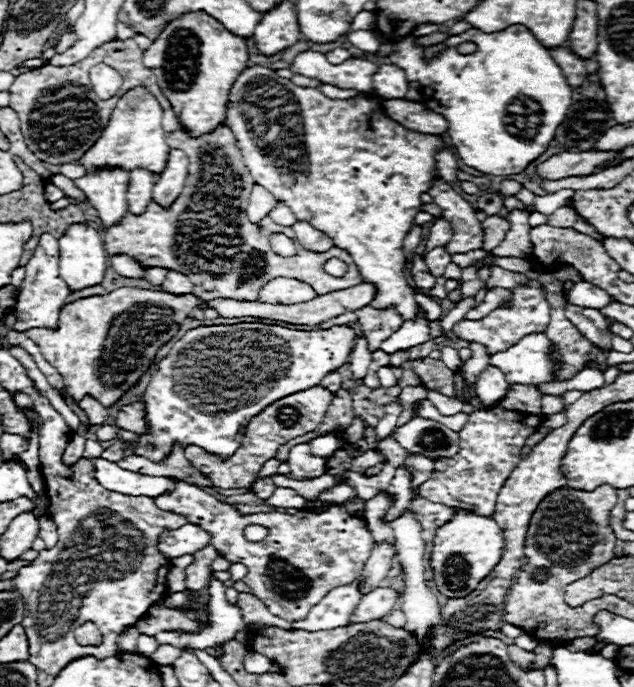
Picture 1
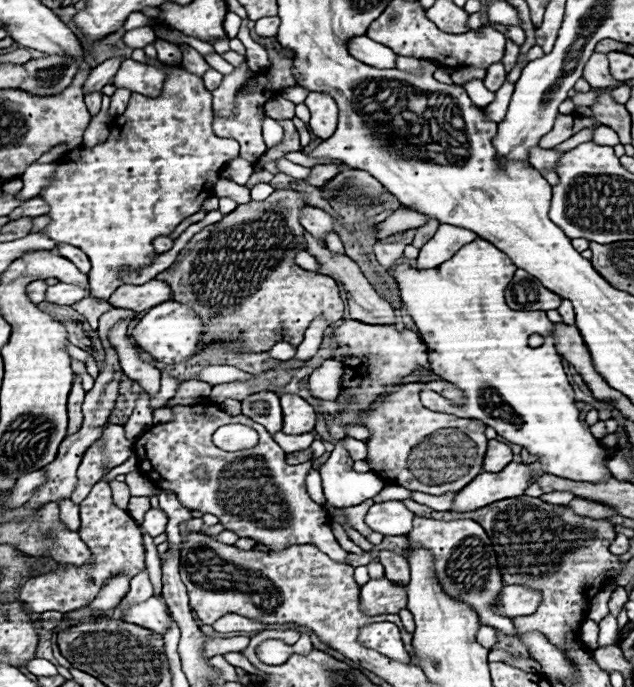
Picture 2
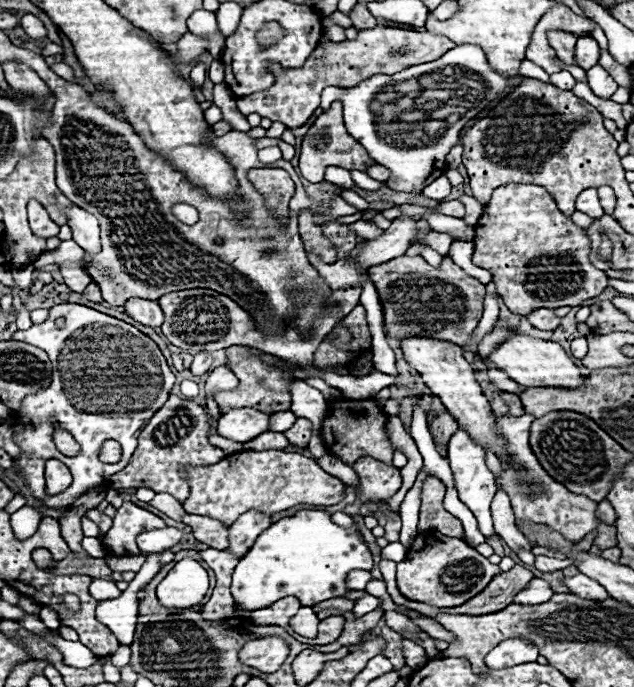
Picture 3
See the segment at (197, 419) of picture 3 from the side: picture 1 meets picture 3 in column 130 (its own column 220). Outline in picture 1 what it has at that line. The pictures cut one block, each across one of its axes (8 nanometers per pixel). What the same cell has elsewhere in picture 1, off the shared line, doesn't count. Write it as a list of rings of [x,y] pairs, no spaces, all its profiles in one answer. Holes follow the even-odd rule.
[[[316,386],[316,388],[294,392],[290,396],[276,400],[274,404],[266,406],[260,414],[250,418],[250,422],[244,426],[244,436],[242,436],[240,448],[226,460],[210,456],[210,452],[206,452],[200,446],[192,446],[192,444],[184,448],[184,454],[194,468],[198,468],[202,474],[206,474],[212,480],[214,486],[218,486],[218,488],[248,488],[254,482],[254,478],[258,476],[262,464],[266,460],[274,458],[282,444],[286,444],[288,440],[292,440],[296,436],[304,436],[308,432],[316,430],[316,426],[324,420],[326,408],[330,406],[332,398],[334,398],[334,394],[330,390]]]

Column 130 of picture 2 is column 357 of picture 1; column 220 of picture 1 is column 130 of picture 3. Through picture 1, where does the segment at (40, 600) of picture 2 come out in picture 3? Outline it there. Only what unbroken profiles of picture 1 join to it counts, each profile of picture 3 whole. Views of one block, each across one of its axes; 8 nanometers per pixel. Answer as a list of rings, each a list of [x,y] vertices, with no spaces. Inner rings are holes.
[[[124,502],[122,508],[118,508],[118,514],[114,516],[114,526],[108,530],[108,534],[102,538],[102,546],[106,550],[106,556],[136,556],[140,554],[140,548],[136,546],[138,532],[146,532],[150,528],[164,528],[166,522],[152,512],[132,504]]]

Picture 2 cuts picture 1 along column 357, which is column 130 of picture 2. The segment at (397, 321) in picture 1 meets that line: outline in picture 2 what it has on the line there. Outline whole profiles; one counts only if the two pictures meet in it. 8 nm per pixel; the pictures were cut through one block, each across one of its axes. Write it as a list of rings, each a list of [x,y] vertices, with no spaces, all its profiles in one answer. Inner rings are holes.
[[[112,308],[112,310],[108,310],[108,312],[104,312],[104,314],[100,316],[100,320],[98,320],[98,330],[100,330],[100,332],[106,332],[108,328],[112,328],[118,320],[122,320],[122,318],[126,318],[126,316],[136,316],[136,314],[134,314],[134,312],[124,312],[122,308],[120,308],[120,310]]]

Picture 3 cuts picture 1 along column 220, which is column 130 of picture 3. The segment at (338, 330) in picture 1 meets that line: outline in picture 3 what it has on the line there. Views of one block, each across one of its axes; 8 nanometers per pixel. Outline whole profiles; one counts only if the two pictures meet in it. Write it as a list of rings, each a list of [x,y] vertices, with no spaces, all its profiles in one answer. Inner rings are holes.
[[[56,304],[50,308],[50,318],[46,322],[34,324],[30,330],[14,332],[12,340],[22,340],[42,348],[50,356],[52,364],[50,386],[38,394],[26,396],[20,412],[16,414],[20,426],[16,440],[22,448],[22,456],[14,460],[14,468],[24,478],[28,490],[32,490],[32,494],[48,508],[64,508],[90,488],[106,486],[108,478],[130,462],[141,431],[150,416],[154,416],[154,412],[168,400],[176,376],[170,372],[160,348],[146,334],[118,318],[82,304]],[[58,318],[66,320],[64,328],[56,326]],[[48,418],[56,418],[60,428],[76,438],[80,444],[80,456],[68,458],[56,450],[52,442],[54,428],[42,426]],[[110,438],[116,440],[122,449],[120,462],[116,464],[104,464],[98,460],[102,442]],[[50,458],[62,460],[74,478],[72,484],[56,496],[46,494],[44,462]]]

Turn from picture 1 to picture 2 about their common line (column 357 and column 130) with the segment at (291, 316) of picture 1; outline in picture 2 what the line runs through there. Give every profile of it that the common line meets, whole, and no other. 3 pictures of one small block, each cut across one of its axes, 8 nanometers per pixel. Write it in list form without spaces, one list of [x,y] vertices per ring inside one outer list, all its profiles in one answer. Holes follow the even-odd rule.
[[[150,280],[142,286],[120,286],[112,296],[110,296],[110,304],[112,308],[126,308],[126,310],[134,310],[136,314],[140,312],[148,312],[150,308],[170,300],[170,286],[166,282],[158,282],[158,280]]]

